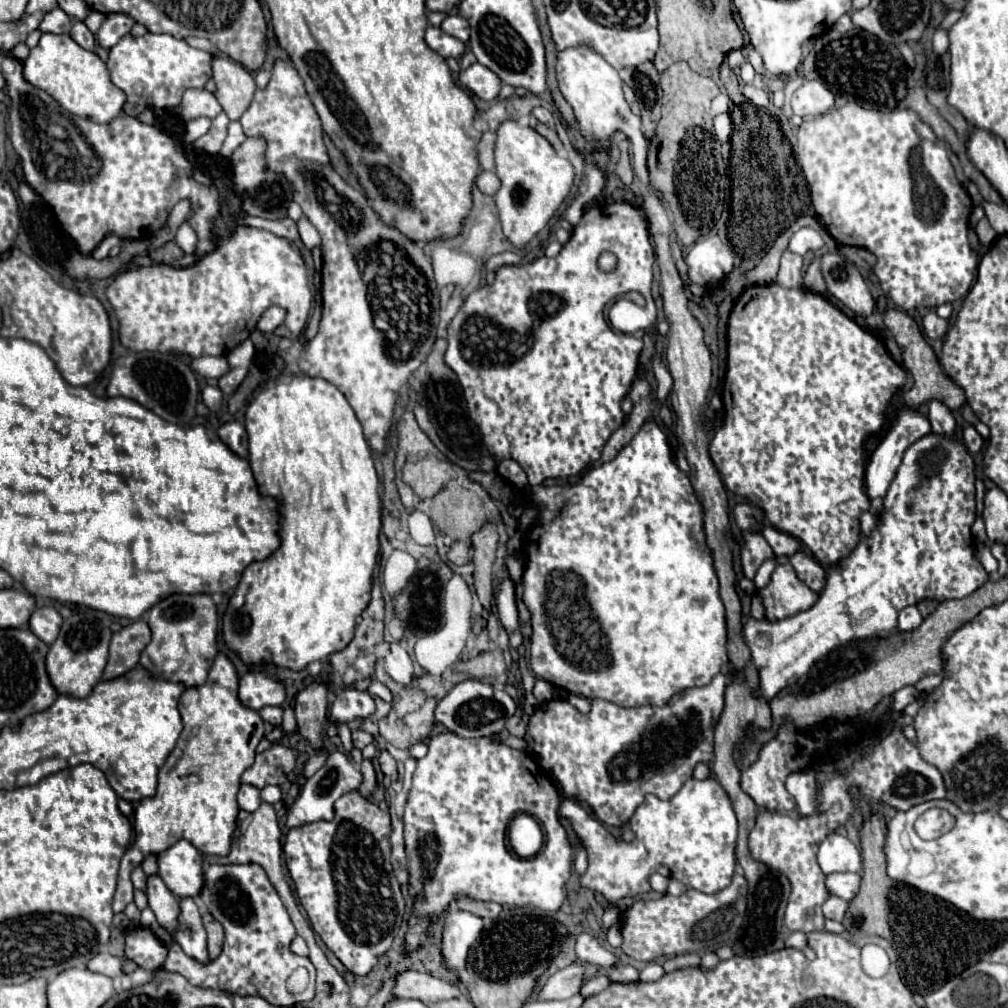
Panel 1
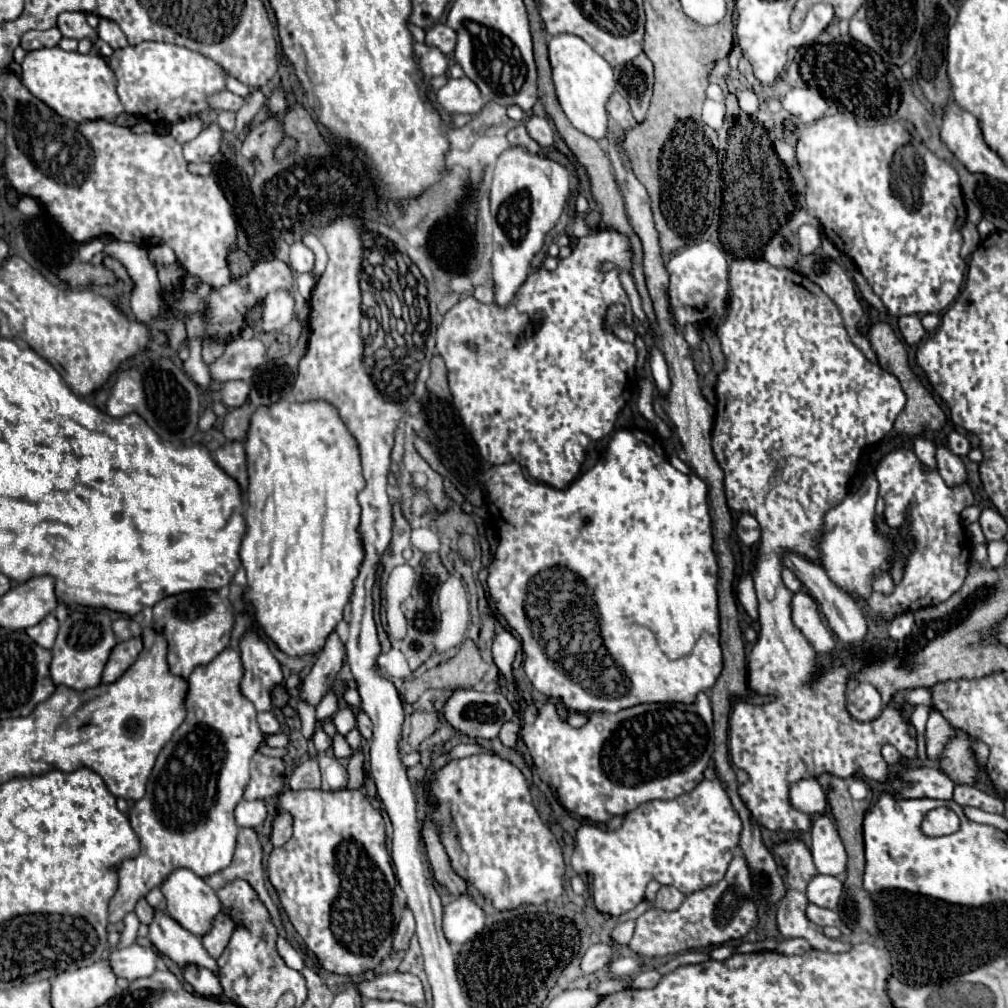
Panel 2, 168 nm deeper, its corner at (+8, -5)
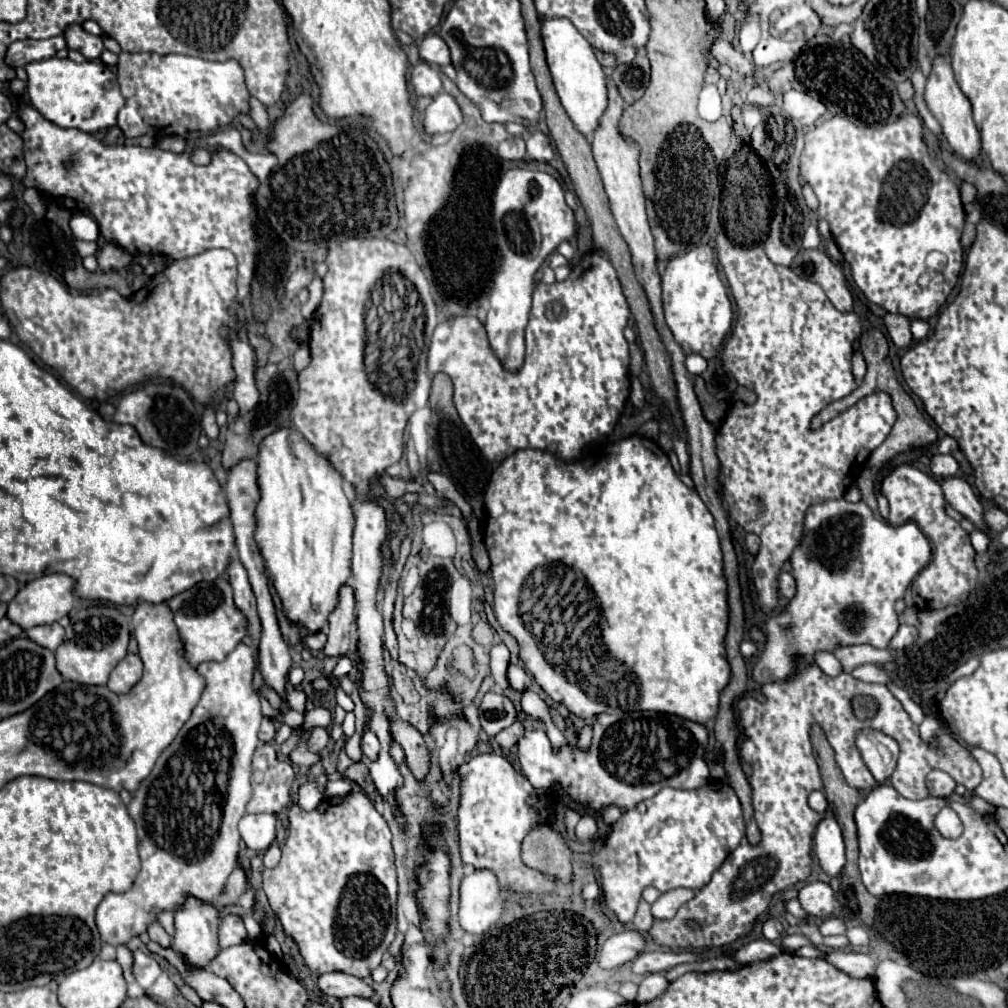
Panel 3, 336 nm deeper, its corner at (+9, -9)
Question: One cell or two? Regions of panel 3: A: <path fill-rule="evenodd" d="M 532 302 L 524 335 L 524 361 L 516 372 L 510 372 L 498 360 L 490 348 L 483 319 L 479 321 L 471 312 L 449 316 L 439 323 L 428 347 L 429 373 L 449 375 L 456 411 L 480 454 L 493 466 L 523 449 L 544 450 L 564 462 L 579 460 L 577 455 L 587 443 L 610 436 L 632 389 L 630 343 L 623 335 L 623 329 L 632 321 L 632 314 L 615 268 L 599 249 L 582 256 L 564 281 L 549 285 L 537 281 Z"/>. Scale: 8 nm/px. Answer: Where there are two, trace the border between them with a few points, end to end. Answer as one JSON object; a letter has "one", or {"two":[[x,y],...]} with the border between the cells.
{"A":"one"}

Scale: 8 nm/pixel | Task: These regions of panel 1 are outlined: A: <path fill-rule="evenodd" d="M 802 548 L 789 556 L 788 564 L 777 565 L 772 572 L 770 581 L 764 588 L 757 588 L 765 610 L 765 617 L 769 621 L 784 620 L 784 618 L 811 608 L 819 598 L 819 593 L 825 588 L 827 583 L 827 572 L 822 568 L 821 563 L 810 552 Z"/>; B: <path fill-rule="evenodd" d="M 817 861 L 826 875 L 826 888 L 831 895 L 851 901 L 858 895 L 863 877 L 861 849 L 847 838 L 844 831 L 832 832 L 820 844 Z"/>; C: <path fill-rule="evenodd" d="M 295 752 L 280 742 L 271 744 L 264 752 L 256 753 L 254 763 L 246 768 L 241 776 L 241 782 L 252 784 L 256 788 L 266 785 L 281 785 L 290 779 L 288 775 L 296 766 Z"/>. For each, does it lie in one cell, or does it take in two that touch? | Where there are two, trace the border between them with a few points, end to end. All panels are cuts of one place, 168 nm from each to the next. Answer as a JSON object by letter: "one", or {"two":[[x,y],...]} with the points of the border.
{"A":{"two":[[789,562],[795,573],[811,589],[818,593]]},"B":{"two":[[861,872],[835,872],[826,875]]},"C":"one"}

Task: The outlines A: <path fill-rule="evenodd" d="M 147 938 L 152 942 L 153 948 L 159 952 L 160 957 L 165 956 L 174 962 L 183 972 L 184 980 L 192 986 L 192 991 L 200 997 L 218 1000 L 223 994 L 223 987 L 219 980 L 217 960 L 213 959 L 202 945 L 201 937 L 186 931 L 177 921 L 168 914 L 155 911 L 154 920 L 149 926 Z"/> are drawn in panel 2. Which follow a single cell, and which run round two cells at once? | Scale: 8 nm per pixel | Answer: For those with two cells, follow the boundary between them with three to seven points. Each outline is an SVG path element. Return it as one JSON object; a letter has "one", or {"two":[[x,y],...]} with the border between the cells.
{"A":{"two":[[181,970],[188,964],[193,964],[207,968],[218,978]]}}

